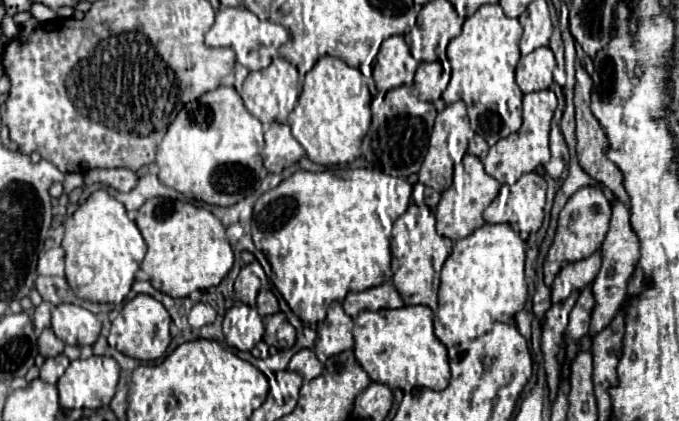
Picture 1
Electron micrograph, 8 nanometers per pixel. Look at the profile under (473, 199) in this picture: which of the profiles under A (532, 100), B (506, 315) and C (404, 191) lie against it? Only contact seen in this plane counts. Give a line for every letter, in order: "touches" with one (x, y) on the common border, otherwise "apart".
A: touches (489, 174)
B: touches (469, 234)
C: apart

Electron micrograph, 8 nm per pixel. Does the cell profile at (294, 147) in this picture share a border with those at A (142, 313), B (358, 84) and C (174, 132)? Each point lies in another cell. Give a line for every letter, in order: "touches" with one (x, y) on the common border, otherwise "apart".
A: apart
B: touches (296, 139)
C: touches (262, 149)

